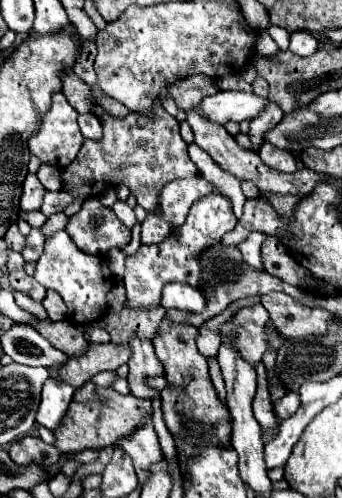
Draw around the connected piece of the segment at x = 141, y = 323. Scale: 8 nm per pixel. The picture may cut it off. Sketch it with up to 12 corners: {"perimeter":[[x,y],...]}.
{"perimeter":[[124,308],[102,322],[114,344],[152,340],[164,308]]}

